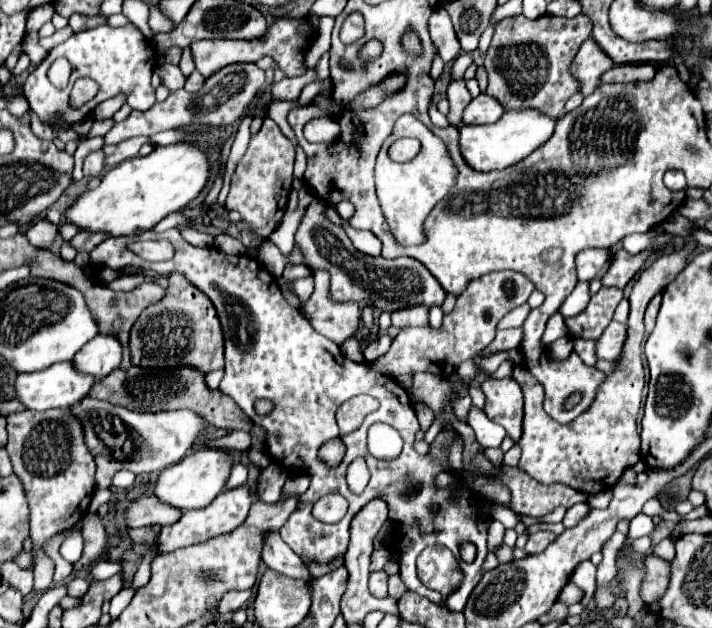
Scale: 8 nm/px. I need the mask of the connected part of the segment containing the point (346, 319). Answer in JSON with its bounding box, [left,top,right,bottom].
[300,271,358,345]

